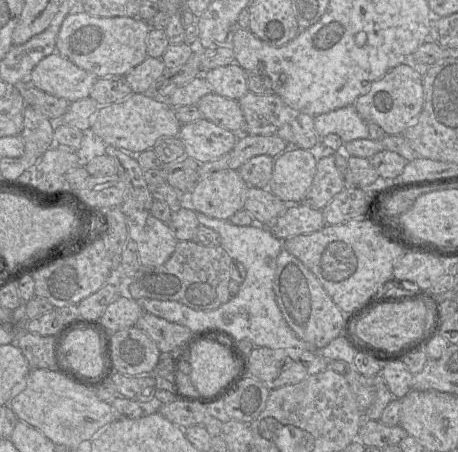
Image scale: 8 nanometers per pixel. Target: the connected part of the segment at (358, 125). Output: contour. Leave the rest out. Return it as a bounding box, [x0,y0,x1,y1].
[314,104,369,143]

